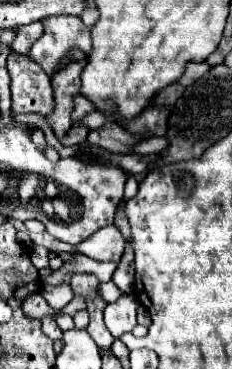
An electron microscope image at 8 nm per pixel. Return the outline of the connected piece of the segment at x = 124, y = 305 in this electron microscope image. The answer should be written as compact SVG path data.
M121 296L119 300L107 304L105 326L113 338L121 338L137 326L137 302L133 296Z

